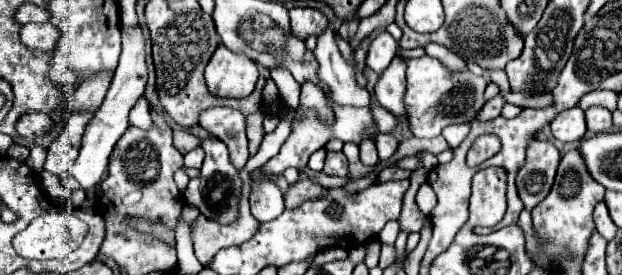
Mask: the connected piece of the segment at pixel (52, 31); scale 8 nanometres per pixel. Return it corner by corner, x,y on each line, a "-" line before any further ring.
25,24
21,26
21,42
31,52
49,52
57,44
57,28
45,24

